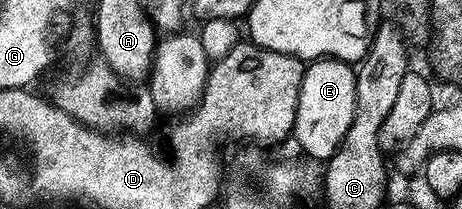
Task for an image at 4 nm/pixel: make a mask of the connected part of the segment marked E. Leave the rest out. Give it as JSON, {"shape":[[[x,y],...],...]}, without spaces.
{"shape":[[[324,58],[306,65],[299,101],[293,110],[293,140],[295,136],[305,155],[326,162],[339,148],[353,122],[357,98],[355,74],[356,69],[346,60]]]}

